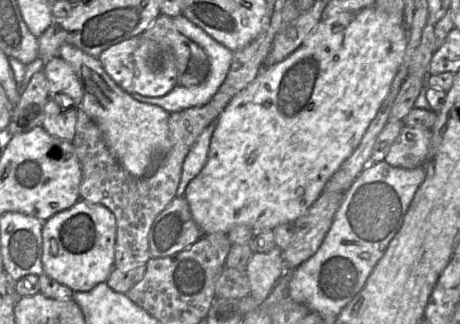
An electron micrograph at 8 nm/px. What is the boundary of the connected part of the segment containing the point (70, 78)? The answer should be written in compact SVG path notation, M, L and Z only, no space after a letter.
M59 56L53 57L45 62L43 71L48 80L50 98L53 99L57 93L63 93L72 98L75 108L80 107L83 88L77 75L65 60Z

